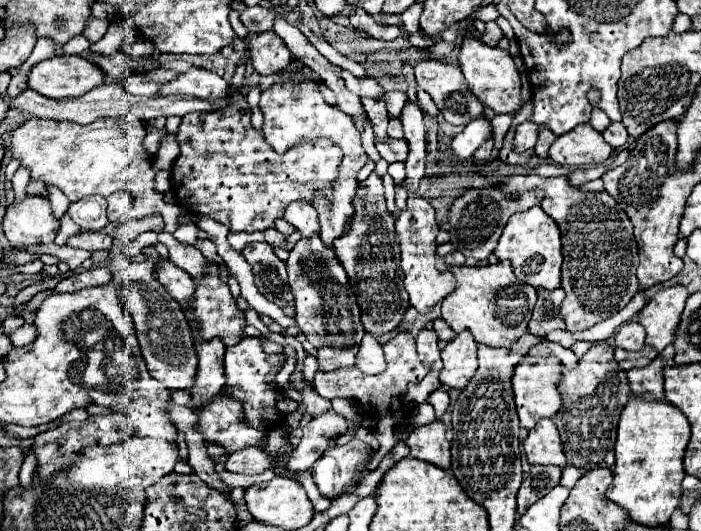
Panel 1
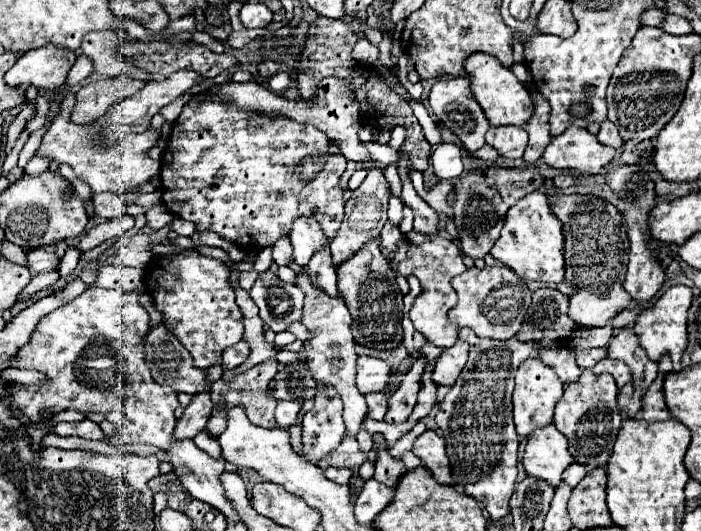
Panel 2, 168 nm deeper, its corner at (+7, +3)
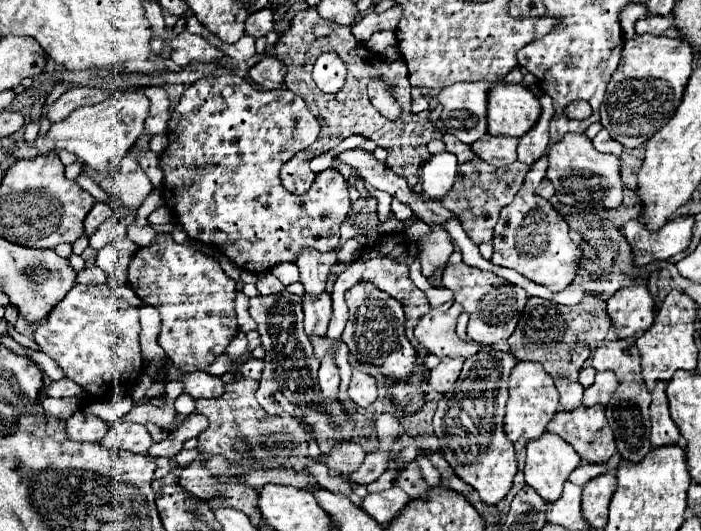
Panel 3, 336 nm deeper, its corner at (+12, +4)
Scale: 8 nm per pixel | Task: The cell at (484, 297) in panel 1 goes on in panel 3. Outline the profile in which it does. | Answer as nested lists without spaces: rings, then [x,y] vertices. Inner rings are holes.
[[[448,264],[448,268],[444,270],[444,280],[442,280],[444,288],[450,288],[454,292],[454,300],[460,302],[464,306],[464,312],[470,314],[468,320],[468,338],[478,342],[478,344],[496,344],[500,340],[506,340],[512,336],[512,332],[516,330],[520,312],[526,306],[526,292],[514,284],[510,284],[508,280],[492,274],[492,272],[484,272],[478,268],[472,268],[468,264]]]

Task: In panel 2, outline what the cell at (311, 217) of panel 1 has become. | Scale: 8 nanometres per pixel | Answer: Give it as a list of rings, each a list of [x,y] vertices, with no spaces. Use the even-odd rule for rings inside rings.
[[[301,217],[297,219],[297,223],[293,223],[293,231],[291,231],[291,245],[293,245],[293,257],[295,263],[301,267],[307,267],[309,259],[323,249],[323,245],[327,243],[325,233],[321,231],[319,223],[315,219],[309,217]]]

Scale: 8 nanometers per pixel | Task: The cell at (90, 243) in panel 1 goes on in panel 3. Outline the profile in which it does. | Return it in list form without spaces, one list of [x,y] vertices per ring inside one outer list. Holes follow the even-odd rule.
[[[114,214],[106,222],[102,222],[102,226],[98,226],[96,232],[90,236],[90,248],[100,250],[104,244],[112,240],[124,240],[124,238],[126,238],[126,228],[120,222],[120,216]]]

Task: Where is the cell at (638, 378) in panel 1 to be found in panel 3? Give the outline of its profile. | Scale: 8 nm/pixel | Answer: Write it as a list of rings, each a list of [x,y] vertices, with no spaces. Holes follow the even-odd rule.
[[[656,382],[656,388],[652,390],[652,404],[650,404],[650,442],[654,446],[664,444],[678,444],[680,432],[674,426],[670,412],[668,412],[668,400],[666,400],[666,382]]]

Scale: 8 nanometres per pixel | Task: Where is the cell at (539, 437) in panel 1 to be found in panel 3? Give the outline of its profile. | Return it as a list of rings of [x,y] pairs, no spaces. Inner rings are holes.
[[[544,432],[540,438],[526,444],[526,466],[524,466],[524,478],[526,484],[532,486],[546,502],[554,502],[562,494],[562,484],[566,482],[568,474],[580,464],[580,456],[568,446],[560,436]]]

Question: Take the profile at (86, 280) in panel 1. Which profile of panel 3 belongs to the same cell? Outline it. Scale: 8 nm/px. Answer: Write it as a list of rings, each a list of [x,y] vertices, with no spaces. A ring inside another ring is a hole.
[[[84,268],[82,272],[78,272],[76,280],[80,284],[104,284],[106,282],[106,274],[100,268]]]

